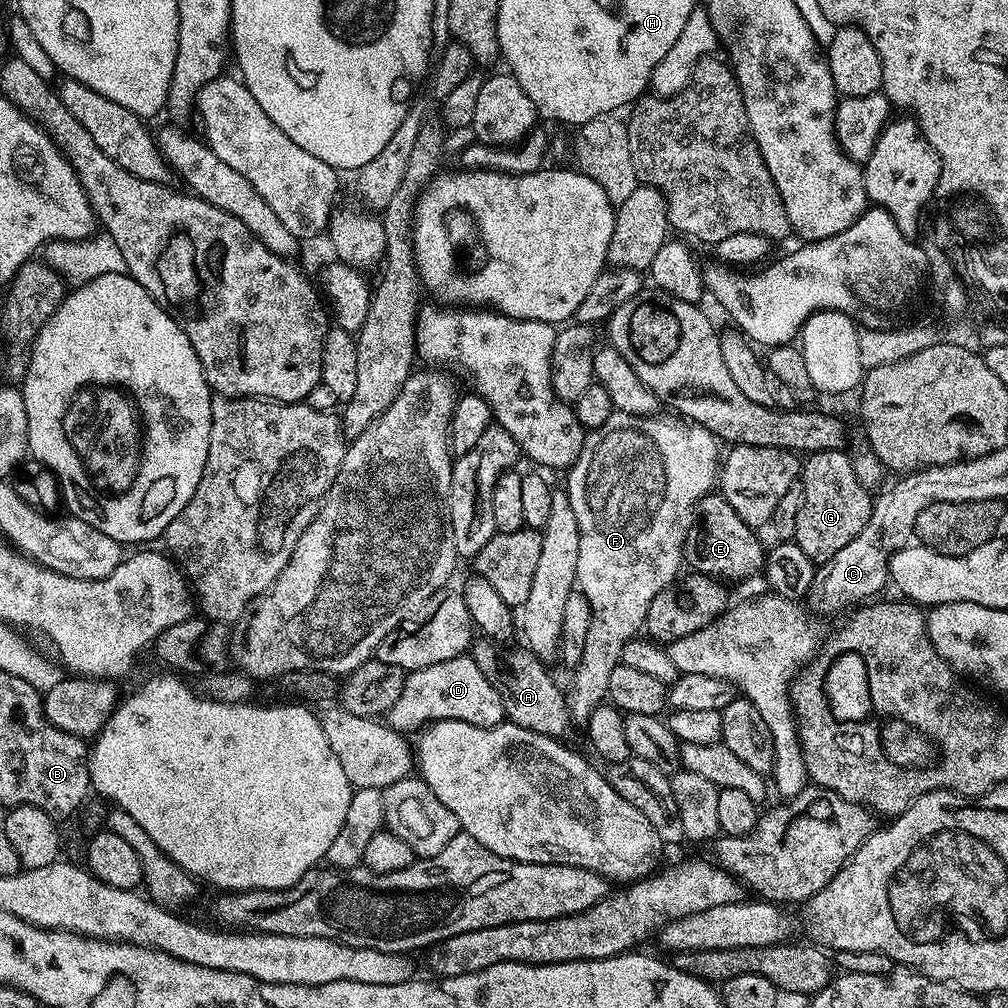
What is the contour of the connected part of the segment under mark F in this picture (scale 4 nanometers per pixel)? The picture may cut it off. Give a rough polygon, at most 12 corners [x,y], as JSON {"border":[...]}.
{"border":[[613,411],[566,472],[580,726],[679,574],[721,441]]}

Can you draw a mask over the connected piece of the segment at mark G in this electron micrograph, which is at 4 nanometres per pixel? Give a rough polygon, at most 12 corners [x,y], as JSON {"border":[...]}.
{"border":[[844,450],[811,453],[794,543],[819,566],[870,522]]}

